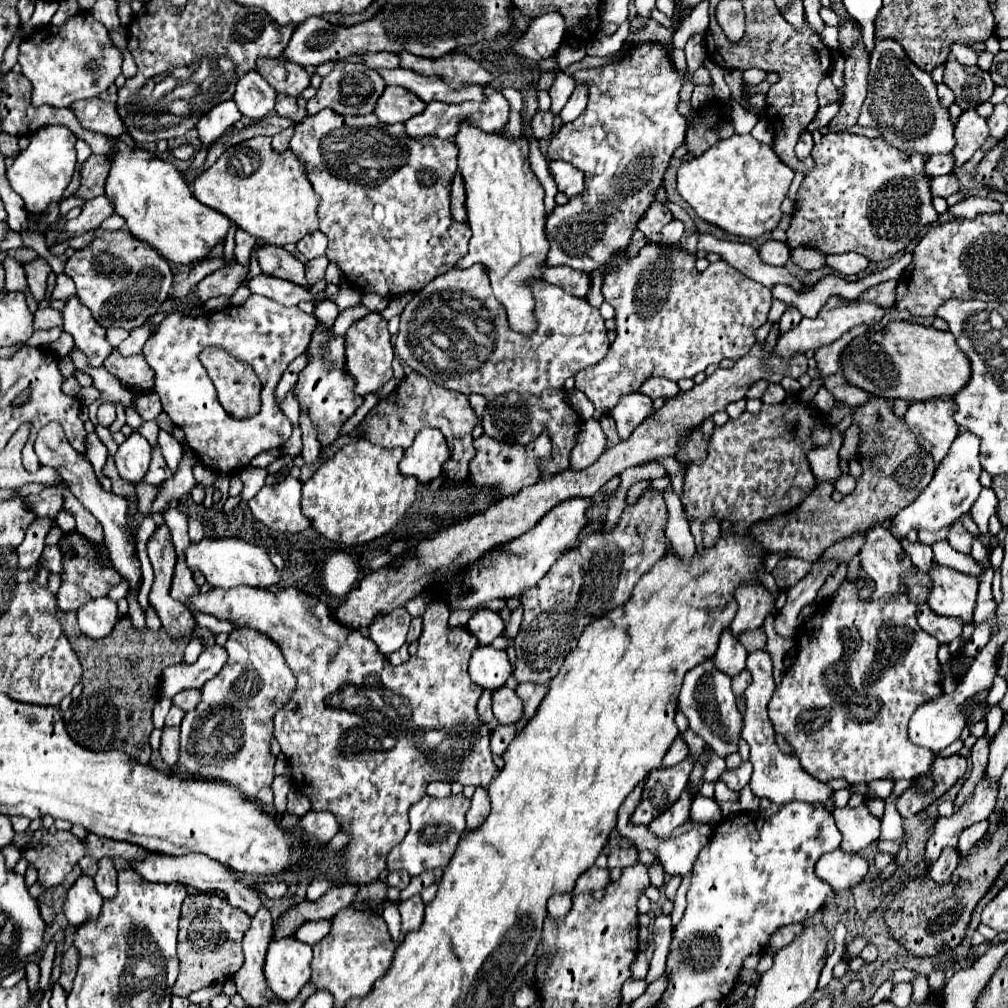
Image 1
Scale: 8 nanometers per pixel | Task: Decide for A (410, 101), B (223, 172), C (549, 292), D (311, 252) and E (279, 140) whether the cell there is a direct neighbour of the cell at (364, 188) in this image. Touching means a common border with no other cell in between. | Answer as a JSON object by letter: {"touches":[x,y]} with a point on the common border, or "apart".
{"A":{"touches":[386,122]},"B":{"touches":[310,184]},"C":{"touches":[434,278]},"D":{"touches":[327,240]},"E":{"touches":[290,139]}}

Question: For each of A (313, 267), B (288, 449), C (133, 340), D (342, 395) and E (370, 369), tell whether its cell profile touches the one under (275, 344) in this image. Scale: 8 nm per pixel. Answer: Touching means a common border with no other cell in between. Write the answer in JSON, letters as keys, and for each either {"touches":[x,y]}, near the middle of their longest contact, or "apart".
{"A":"apart","B":{"touches":[288,437]},"C":{"touches":[147,340]},"D":{"touches":[311,338]},"E":"apart"}

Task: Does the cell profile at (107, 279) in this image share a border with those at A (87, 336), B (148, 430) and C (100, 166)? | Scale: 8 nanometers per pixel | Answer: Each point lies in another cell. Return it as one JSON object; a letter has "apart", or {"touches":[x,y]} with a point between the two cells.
{"A":{"touches":[90,312]},"B":"apart","C":"apart"}

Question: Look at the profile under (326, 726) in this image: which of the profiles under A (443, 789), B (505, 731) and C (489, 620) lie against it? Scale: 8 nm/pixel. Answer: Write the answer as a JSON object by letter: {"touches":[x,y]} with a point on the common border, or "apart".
{"A":{"touches":[435,780]},"B":{"touches":[489,744]},"C":{"touches":[473,635]}}

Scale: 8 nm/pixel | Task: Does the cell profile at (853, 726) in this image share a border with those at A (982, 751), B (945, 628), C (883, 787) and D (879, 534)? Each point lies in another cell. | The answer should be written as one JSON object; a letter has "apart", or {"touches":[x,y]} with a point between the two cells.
{"A":"apart","B":{"touches":[922,628]},"C":{"touches":[881,778]},"D":{"touches":[887,594]}}

